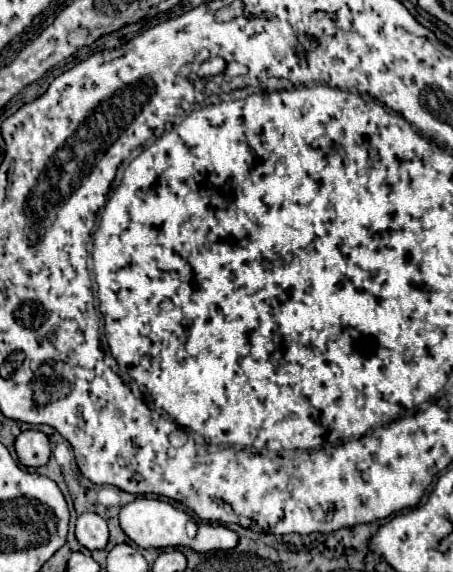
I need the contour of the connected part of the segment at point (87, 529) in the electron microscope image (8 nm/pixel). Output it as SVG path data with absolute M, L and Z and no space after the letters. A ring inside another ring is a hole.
M84 513L76 521L76 539L86 549L104 549L108 543L106 521L96 513Z

